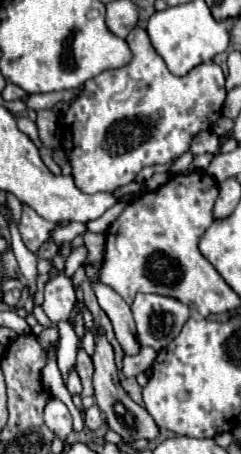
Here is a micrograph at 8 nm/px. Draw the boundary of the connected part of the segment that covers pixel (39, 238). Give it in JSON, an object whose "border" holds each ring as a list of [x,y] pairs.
{"border":[[[22,204],[22,216],[20,216],[18,230],[20,230],[20,236],[26,244],[26,248],[32,254],[36,254],[42,248],[42,244],[52,238],[54,228],[56,228],[56,222],[40,218],[30,206]]]}

